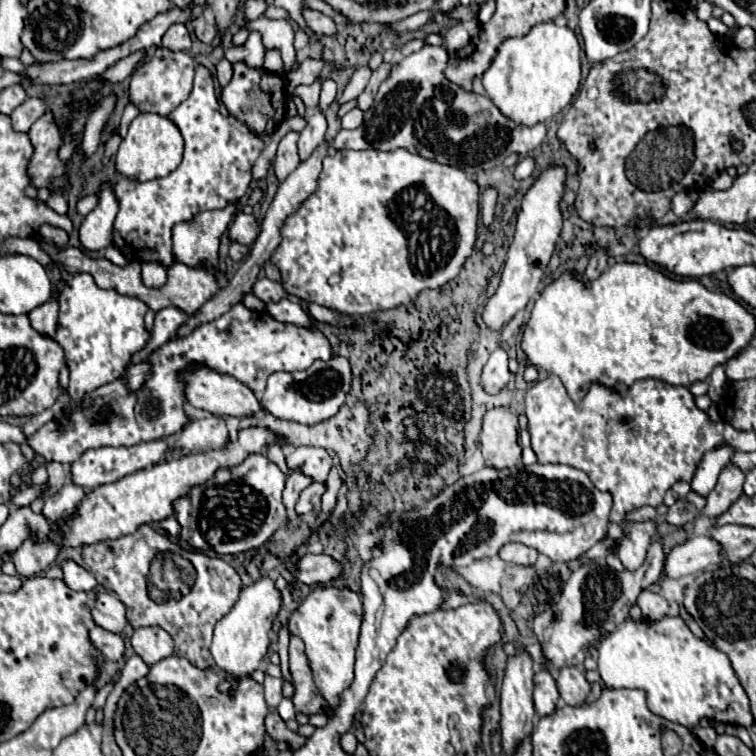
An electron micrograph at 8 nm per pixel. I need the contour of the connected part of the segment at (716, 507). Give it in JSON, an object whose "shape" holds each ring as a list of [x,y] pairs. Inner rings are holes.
{"shape":[[[728,464],[720,472],[720,478],[714,490],[708,494],[702,514],[706,518],[718,518],[720,514],[724,514],[724,510],[728,510],[728,506],[732,506],[732,502],[736,502],[736,498],[744,494],[742,486],[744,486],[744,472]]]}

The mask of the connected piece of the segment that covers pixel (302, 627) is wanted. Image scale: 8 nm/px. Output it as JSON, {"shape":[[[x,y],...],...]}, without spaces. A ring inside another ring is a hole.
{"shape":[[[318,584],[300,602],[288,620],[290,634],[300,636],[306,644],[306,656],[314,674],[314,684],[332,710],[340,706],[340,694],[348,690],[354,678],[356,646],[360,638],[362,618],[364,608],[360,592],[354,592],[350,588],[336,588],[332,584]]]}

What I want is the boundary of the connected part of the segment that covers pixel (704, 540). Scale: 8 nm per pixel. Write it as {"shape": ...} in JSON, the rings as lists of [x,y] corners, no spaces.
{"shape":[[[710,536],[690,538],[678,546],[674,546],[664,562],[666,578],[682,578],[694,576],[710,566],[718,566],[722,562],[720,546]]]}

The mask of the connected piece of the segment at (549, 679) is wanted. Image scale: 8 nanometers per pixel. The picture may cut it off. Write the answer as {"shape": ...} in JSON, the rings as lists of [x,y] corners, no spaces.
{"shape":[[[540,668],[534,674],[534,706],[536,706],[536,712],[540,716],[552,714],[556,704],[558,704],[558,698],[560,698],[560,694],[556,690],[554,676],[550,674],[550,670]]]}

